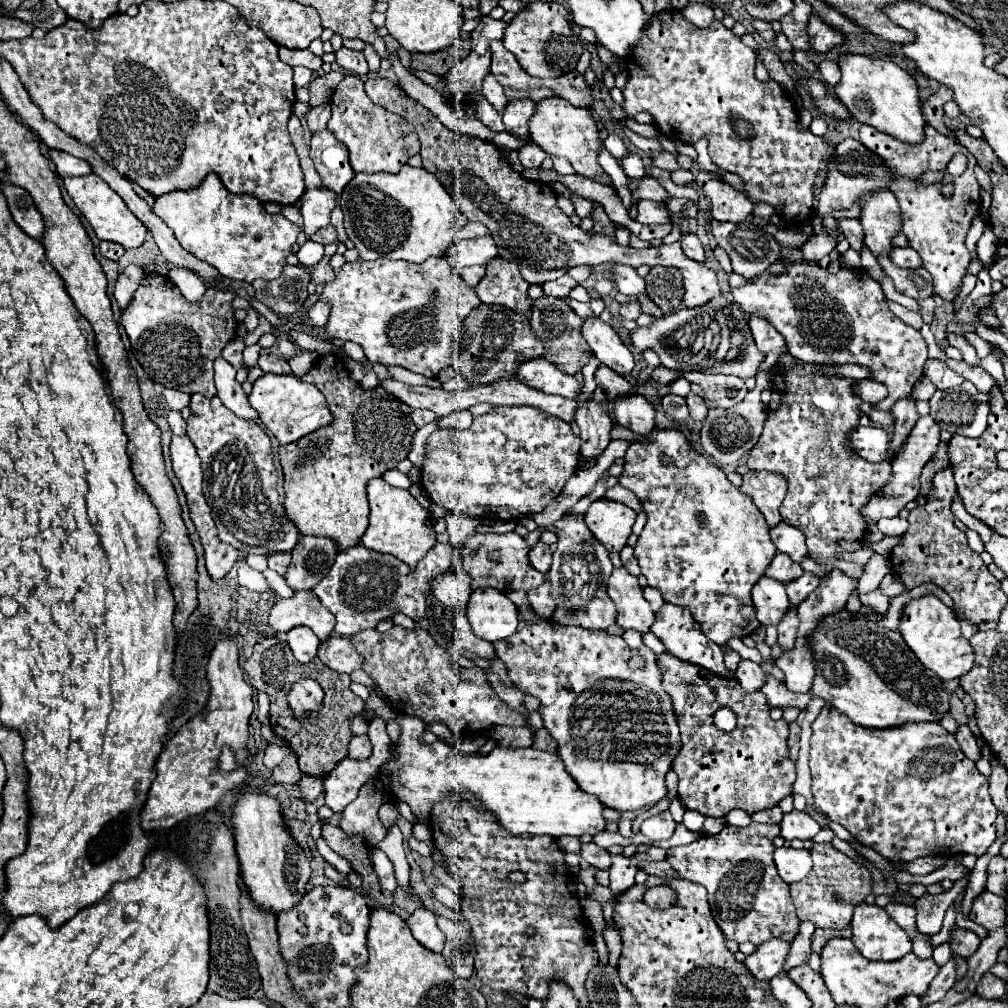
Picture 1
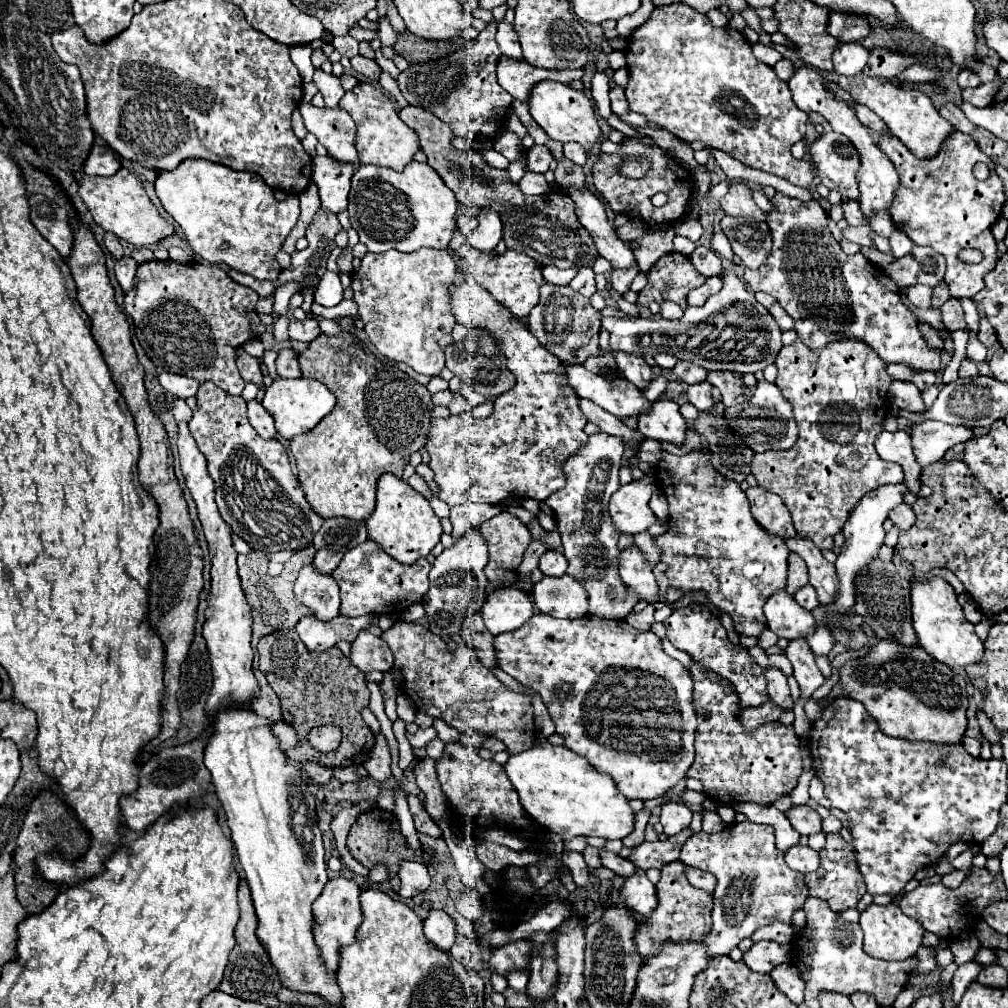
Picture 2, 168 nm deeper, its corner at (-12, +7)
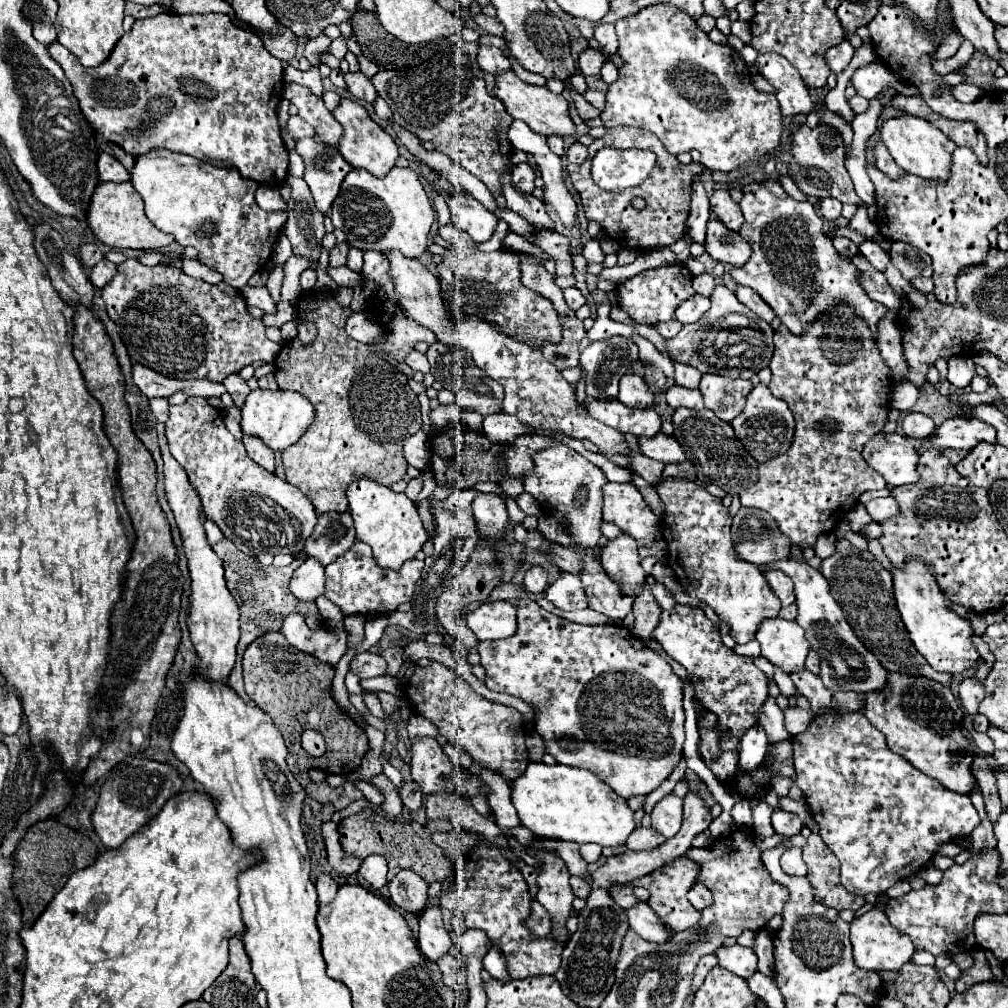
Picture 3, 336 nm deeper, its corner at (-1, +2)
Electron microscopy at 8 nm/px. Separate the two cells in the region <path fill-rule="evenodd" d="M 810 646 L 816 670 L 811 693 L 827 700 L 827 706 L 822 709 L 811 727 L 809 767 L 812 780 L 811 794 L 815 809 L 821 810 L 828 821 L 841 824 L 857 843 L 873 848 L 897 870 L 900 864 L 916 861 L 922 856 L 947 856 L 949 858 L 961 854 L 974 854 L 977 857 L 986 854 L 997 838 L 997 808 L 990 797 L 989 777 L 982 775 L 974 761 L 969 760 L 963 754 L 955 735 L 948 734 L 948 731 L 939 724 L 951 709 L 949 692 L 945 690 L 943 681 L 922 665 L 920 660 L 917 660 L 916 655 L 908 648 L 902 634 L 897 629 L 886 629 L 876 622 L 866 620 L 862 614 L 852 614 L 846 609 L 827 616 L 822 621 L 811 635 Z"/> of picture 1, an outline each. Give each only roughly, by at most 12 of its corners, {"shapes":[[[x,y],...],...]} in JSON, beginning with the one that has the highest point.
{"shapes":[[[842,609],[811,693],[858,726],[939,723],[943,681],[897,629]],[[827,703],[815,809],[894,869],[982,856],[989,777],[939,723]]]}

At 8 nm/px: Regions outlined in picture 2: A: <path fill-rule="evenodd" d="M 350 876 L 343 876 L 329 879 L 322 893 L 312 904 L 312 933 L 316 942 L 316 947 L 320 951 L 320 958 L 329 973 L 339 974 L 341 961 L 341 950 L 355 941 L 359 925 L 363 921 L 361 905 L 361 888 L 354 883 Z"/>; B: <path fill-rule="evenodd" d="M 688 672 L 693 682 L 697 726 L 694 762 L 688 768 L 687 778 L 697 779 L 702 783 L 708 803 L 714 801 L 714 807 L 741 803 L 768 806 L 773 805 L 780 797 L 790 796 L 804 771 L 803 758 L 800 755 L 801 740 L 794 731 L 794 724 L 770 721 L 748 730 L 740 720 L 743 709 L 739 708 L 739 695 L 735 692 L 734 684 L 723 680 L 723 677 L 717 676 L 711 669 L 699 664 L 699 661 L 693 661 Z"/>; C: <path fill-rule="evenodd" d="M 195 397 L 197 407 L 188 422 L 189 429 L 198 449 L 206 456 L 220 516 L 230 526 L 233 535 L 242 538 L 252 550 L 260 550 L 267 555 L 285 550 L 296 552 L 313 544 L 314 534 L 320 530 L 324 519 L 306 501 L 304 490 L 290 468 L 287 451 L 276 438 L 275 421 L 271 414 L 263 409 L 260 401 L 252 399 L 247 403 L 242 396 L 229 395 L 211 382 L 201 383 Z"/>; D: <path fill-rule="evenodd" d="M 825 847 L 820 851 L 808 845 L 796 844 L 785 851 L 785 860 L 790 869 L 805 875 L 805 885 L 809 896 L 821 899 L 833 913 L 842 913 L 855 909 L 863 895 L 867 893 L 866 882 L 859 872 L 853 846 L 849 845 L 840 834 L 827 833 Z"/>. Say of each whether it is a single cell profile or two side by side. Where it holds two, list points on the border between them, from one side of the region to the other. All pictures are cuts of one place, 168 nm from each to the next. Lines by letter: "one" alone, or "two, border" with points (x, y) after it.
A: one
B: one
C: two, border (247, 403), (246, 415), (250, 424), (263, 437), (275, 438)
D: two, border (819, 851), (817, 867), (805, 876)

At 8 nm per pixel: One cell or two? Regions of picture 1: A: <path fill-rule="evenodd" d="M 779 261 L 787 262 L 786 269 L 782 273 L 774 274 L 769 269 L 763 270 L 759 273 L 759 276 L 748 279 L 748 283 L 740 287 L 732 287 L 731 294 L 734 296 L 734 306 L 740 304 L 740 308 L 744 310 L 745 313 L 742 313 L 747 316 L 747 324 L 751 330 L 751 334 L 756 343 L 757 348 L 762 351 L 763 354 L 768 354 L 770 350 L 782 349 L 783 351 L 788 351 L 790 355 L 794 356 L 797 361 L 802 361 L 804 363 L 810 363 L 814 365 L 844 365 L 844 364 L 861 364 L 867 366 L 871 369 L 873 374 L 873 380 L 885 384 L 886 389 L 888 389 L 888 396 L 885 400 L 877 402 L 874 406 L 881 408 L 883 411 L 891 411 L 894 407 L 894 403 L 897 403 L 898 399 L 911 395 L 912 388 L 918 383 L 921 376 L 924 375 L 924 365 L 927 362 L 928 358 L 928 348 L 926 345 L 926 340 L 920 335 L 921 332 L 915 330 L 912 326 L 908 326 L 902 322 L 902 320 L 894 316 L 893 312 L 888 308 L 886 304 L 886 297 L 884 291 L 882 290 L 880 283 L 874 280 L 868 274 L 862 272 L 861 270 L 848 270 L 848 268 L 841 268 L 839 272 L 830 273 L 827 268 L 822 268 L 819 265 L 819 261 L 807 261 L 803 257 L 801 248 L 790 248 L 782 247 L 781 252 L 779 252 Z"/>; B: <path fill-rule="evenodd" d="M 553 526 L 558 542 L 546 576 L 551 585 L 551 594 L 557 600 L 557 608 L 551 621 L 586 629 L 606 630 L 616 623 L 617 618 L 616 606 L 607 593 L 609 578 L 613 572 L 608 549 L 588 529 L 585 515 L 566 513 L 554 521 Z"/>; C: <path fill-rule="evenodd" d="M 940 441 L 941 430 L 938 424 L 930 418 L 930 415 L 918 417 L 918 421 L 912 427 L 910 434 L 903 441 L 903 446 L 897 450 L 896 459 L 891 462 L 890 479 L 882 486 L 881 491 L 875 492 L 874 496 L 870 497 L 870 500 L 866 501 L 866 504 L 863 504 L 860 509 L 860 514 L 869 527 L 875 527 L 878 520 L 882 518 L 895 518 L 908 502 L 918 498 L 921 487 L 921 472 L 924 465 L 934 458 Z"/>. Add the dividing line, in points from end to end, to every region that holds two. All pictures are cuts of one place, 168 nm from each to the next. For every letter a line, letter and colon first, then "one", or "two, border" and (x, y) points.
A: two, border (747, 316), (752, 312), (762, 314), (782, 337), (786, 349)
B: one
C: one

